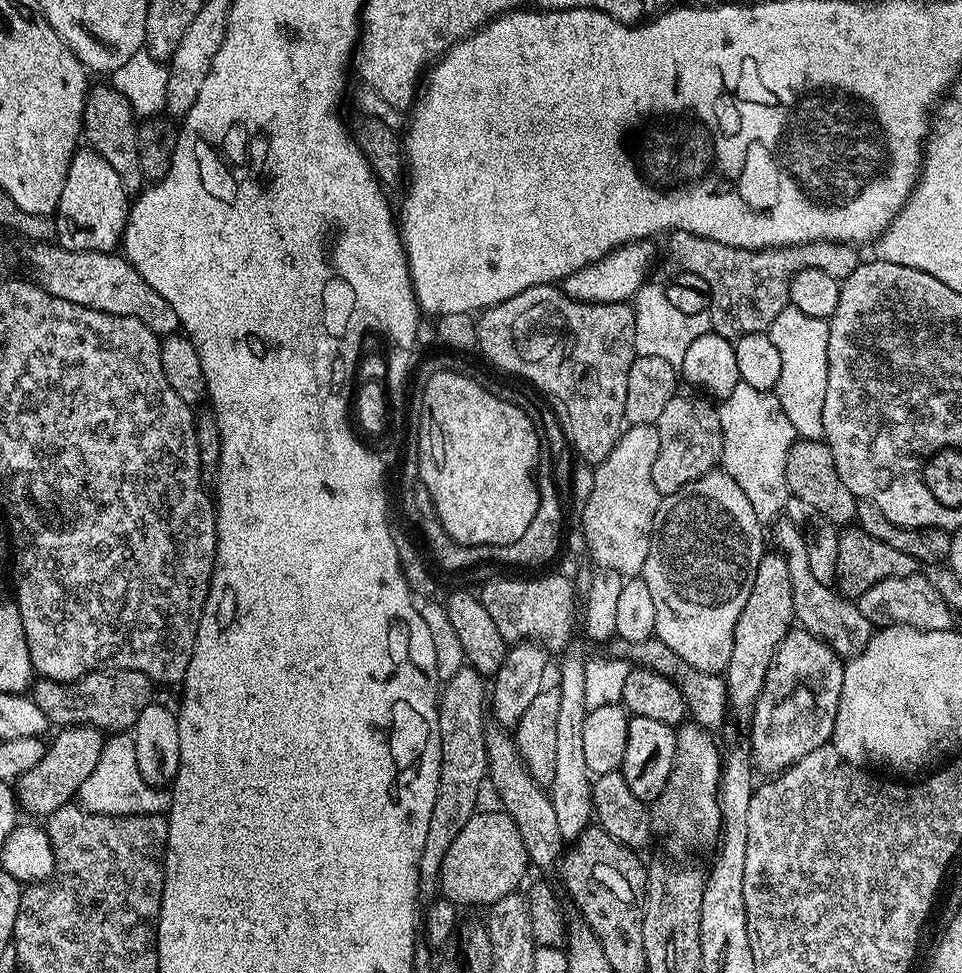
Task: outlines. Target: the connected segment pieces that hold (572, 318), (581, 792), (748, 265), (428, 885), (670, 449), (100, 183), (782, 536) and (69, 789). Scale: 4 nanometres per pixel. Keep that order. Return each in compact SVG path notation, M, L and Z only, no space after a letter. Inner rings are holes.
M556 284L530 286L522 294L487 309L476 320L476 348L492 360L494 367L512 376L525 376L542 395L548 396L550 411L556 415L567 447L589 466L601 464L614 450L626 427L626 378L637 358L631 303L590 304L572 300Z
M568 656L560 664L560 684L558 683L560 697L558 698L558 718L556 719L558 750L554 750L554 778L550 785L550 795L554 814L558 814L560 838L564 842L579 841L594 820L592 780L582 751L582 726L590 711L583 690L585 663L585 657Z
M673 231L667 240L671 271L698 274L698 278L710 286L712 301L708 304L708 313L712 319L711 331L731 342L737 336L768 332L771 329L774 318L778 318L778 314L789 307L788 281L794 272L802 268L821 268L835 280L843 282L858 263L857 249L853 245L835 242L753 250L731 248L722 242L677 231Z
M465 666L443 685L438 696L440 714L440 781L438 794L434 798L434 814L430 814L430 830L426 830L426 846L420 859L420 896L435 897L440 882L442 858L450 850L450 842L458 838L462 826L478 810L480 783L485 783L488 759L484 745L486 727L486 680L472 667Z
M683 394L672 396L670 403L662 409L662 418L658 418L655 422L658 430L658 458L654 458L654 486L661 497L682 490L682 486L702 478L721 463L724 442L722 425L719 422L717 409L713 405L708 405L707 399L704 400L699 400L696 396L683 396Z
M93 150L85 151L72 155L66 186L62 186L62 198L58 198L54 213L56 240L61 248L71 252L112 252L124 238L130 196L106 158Z
M780 518L771 525L770 540L774 543L775 551L786 558L786 566L790 570L790 590L794 598L794 620L797 625L808 632L832 643L837 655L851 658L858 655L869 644L874 631L874 625L856 609L851 599L843 600L835 591L835 587L818 582L810 571L810 561L806 555L806 542L803 531L795 528L790 521Z
M69 725L59 729L58 736L47 745L44 756L22 774L14 784L17 805L40 818L46 818L54 810L69 803L92 774L106 741L103 731L88 725Z

